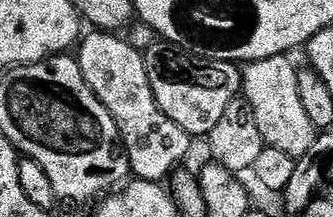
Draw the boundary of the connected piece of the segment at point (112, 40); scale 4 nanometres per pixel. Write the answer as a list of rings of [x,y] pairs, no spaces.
[[[97,29],[89,33],[91,35],[87,34],[76,47],[80,73],[84,73],[88,89],[100,97],[100,105],[112,113],[124,153],[130,159],[131,172],[149,183],[169,180],[181,164],[178,162],[189,153],[192,136],[184,133],[184,129],[156,105],[156,93],[152,93],[152,84],[148,82],[145,54],[122,39],[126,37],[121,34]]]

